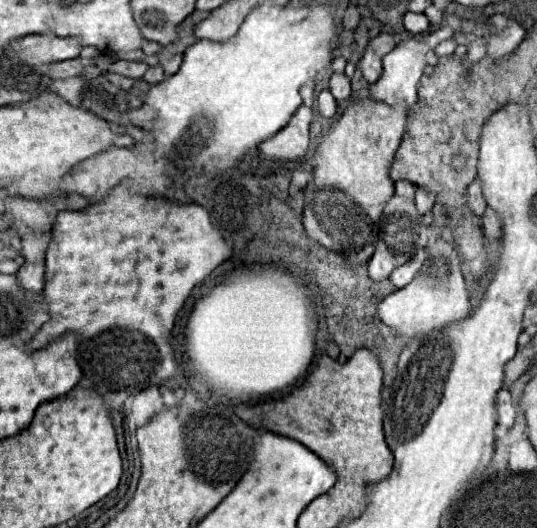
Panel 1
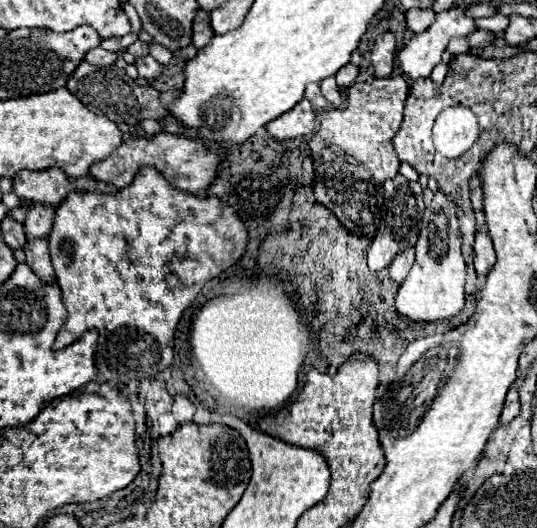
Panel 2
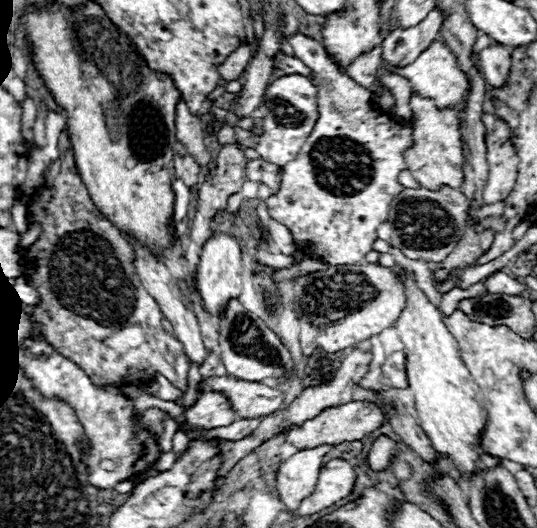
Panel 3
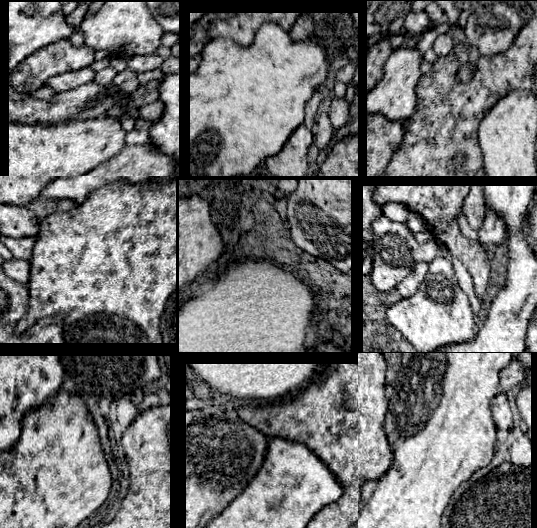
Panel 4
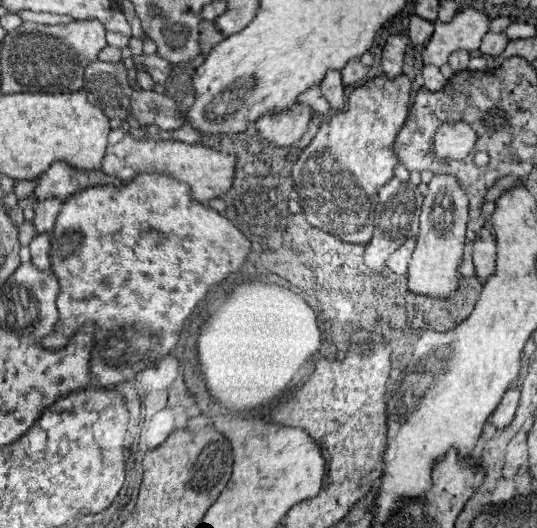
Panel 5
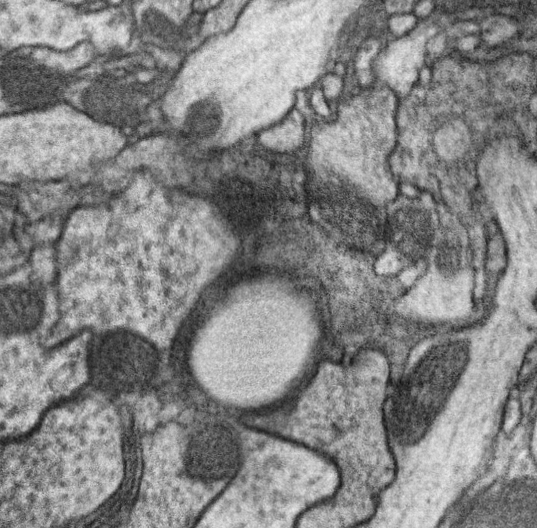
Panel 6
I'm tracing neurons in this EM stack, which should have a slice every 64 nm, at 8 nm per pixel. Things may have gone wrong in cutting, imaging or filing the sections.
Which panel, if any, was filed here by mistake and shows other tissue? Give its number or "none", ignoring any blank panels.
3

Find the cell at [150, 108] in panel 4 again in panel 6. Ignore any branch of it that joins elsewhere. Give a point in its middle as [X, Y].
[156, 119]

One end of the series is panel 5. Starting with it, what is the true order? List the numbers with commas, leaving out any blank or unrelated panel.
5, 2, 6, 1, 4

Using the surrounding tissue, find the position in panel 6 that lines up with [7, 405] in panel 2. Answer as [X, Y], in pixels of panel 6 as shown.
[8, 411]

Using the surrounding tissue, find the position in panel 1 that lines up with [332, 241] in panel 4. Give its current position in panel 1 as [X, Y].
[349, 231]

